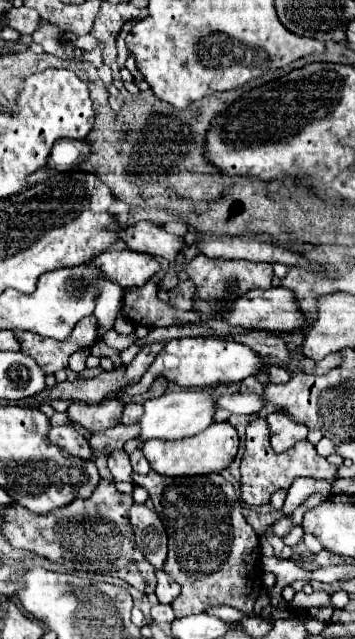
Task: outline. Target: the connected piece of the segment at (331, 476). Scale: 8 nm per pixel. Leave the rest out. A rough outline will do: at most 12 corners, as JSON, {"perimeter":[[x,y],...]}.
{"perimeter":[[251,420],[241,460],[241,500],[267,504],[295,478],[333,482],[337,466],[307,440],[283,454],[267,420]]}

